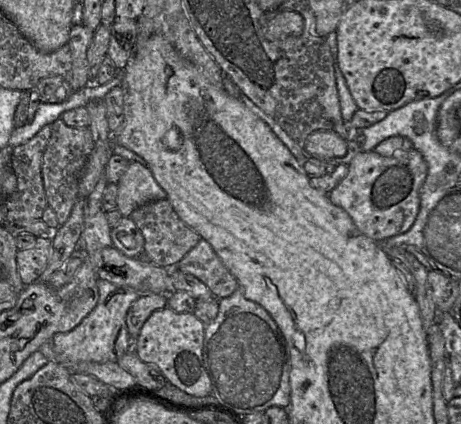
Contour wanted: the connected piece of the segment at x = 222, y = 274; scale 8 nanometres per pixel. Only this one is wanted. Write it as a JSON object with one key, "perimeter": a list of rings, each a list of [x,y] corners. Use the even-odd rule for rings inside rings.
{"perimeter":[[[200,239],[175,267],[198,278],[218,299],[230,296],[239,287],[235,277],[204,239]]]}

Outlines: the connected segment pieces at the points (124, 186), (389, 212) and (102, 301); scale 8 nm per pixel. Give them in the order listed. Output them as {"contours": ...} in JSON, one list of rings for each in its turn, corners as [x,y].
{"contours":[[[[134,161],[129,163],[117,186],[117,209],[123,217],[129,217],[137,207],[145,203],[167,197],[147,165]]],[[[414,148],[392,157],[381,156],[374,150],[362,151],[348,164],[347,176],[328,193],[328,198],[349,214],[362,234],[377,242],[385,242],[413,225],[419,212],[419,192],[427,171],[422,154]]],[[[98,278],[99,301],[93,311],[69,332],[56,333],[52,340],[56,350],[76,362],[117,362],[126,352],[129,333],[126,315],[131,304],[141,295],[131,287],[115,285]]]]}

